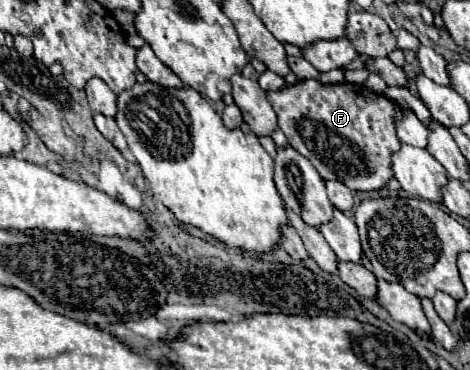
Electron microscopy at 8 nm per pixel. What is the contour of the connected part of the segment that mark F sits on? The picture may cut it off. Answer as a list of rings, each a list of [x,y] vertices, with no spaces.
[[[301,80],[301,82],[293,84],[293,86],[285,86],[285,88],[281,88],[281,90],[267,92],[267,100],[271,102],[271,106],[273,106],[273,110],[275,110],[275,114],[277,114],[277,124],[279,124],[279,128],[285,132],[289,144],[291,144],[299,154],[303,154],[307,160],[311,160],[311,164],[317,168],[317,172],[321,174],[323,180],[339,180],[339,182],[343,182],[345,186],[349,186],[351,190],[379,190],[379,188],[387,186],[387,180],[393,176],[393,170],[391,170],[391,154],[393,154],[395,150],[399,150],[399,144],[401,144],[399,138],[397,138],[397,134],[395,134],[393,122],[395,122],[395,114],[399,114],[399,110],[403,110],[403,108],[399,108],[397,104],[393,104],[391,100],[387,100],[385,96],[375,94],[373,90],[369,90],[369,88],[363,86],[363,84],[349,84],[349,82],[343,82],[343,84],[321,84],[321,82],[317,82],[317,80]]]

